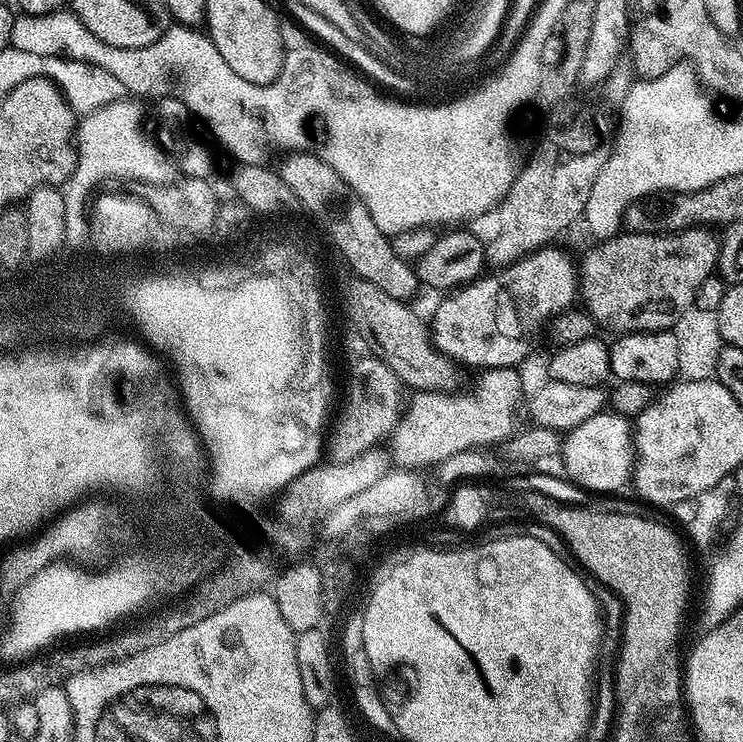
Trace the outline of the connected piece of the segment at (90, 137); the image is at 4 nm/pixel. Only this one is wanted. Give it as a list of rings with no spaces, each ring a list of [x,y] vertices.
[[[132,98],[114,100],[87,113],[76,125],[76,169],[62,188],[65,198],[65,241],[69,245],[85,243],[88,235],[86,205],[93,195],[92,187],[95,184],[100,184],[103,180],[140,180],[143,184],[156,185],[173,183],[173,161],[171,164],[168,161],[169,153],[149,133],[149,137],[144,133],[144,116],[136,104],[139,103]]]

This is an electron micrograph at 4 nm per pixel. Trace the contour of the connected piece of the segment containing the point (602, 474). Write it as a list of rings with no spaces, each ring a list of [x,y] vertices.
[[[605,410],[586,418],[582,426],[574,426],[563,437],[563,460],[569,478],[592,492],[616,494],[619,488],[629,487],[634,476],[634,428],[629,417]]]

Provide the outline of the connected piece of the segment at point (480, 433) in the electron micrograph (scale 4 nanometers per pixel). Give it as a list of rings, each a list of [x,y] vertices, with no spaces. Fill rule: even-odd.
[[[515,367],[511,368],[486,368],[479,373],[480,376],[472,384],[472,389],[469,392],[456,392],[457,390],[445,390],[443,392],[419,392],[415,393],[412,401],[407,401],[406,407],[403,409],[400,420],[397,421],[395,428],[390,433],[390,441],[392,440],[392,448],[390,447],[390,456],[393,461],[396,460],[401,469],[404,470],[421,470],[429,464],[429,466],[435,466],[441,464],[446,458],[450,458],[450,454],[458,454],[462,450],[470,450],[471,448],[481,449],[483,446],[490,446],[486,444],[494,444],[498,440],[504,440],[512,432],[512,427],[516,424],[516,407],[520,404],[520,376]]]

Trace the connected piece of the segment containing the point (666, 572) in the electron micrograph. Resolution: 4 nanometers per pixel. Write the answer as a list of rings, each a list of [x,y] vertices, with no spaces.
[[[540,494],[532,496],[532,509],[529,513],[534,514],[539,523],[554,529],[564,539],[567,551],[576,555],[575,563],[585,573],[593,572],[601,580],[599,583],[616,593],[624,603],[624,627],[618,645],[620,661],[615,661],[614,675],[616,684],[632,684],[632,680],[640,676],[640,668],[644,668],[644,664],[648,664],[656,652],[664,652],[672,640],[682,640],[680,627],[684,624],[684,611],[688,608],[688,595],[692,592],[692,568],[688,565],[688,552],[684,549],[679,534],[674,529],[667,528],[660,520],[647,520],[648,516],[644,514],[635,516],[607,512],[600,506],[579,508],[573,502],[556,508],[556,504],[552,504],[555,498],[552,495],[548,500],[540,500]]]

